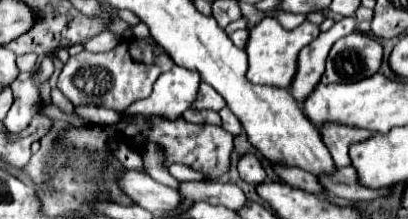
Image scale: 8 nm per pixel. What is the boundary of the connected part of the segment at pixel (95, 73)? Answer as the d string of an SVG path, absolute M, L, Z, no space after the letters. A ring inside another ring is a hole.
M148 36L120 40L116 48L102 54L80 52L64 64L64 70L58 78L58 88L72 100L74 106L88 104L124 112L136 100L150 96L150 88L156 78L174 66L174 60L168 54L154 54L156 46L158 44L152 40L152 36ZM72 86L78 86L78 92L74 92Z

